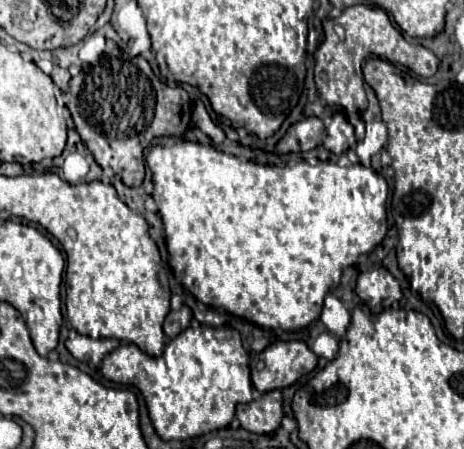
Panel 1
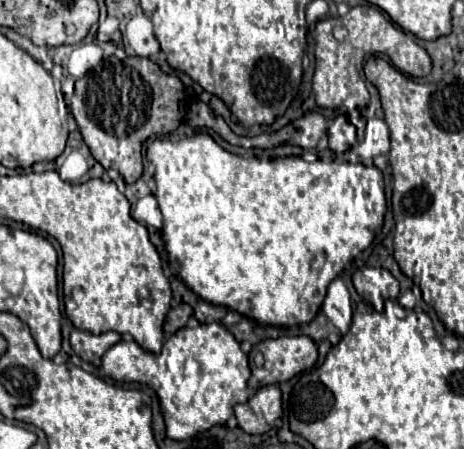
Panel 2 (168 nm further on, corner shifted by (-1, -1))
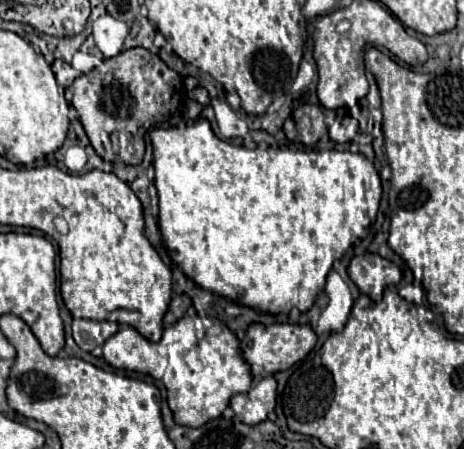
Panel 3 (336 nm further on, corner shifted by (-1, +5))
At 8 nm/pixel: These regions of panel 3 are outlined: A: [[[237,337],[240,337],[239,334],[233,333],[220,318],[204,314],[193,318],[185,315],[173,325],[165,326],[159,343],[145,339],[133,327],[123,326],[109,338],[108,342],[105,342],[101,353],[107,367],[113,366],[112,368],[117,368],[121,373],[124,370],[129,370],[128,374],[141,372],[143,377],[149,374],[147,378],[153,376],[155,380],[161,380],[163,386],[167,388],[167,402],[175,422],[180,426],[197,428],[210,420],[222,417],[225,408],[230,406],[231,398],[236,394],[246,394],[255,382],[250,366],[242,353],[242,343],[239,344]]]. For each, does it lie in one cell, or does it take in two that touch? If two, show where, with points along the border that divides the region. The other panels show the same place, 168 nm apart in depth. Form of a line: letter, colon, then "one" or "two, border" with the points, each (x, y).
A: one

